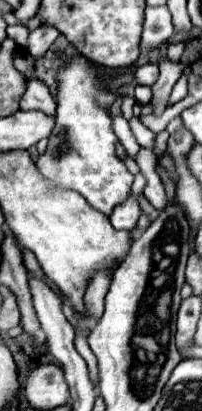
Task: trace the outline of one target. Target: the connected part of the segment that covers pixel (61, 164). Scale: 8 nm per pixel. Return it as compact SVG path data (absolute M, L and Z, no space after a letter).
M76 58L72 60L70 64L66 64L66 68L62 68L58 72L58 110L56 110L56 126L54 126L54 132L50 134L50 144L46 148L44 154L38 156L36 160L36 168L38 172L52 184L56 184L58 188L62 190L74 190L78 192L80 196L86 198L86 202L94 208L98 208L102 214L110 216L112 214L112 208L120 202L126 200L128 192L130 192L130 186L134 182L134 176L126 170L126 164L120 162L116 158L116 144L118 144L118 136L114 134L112 130L112 120L110 120L110 114L108 114L108 92L110 92L110 78L112 74L118 74L118 72L126 72L126 70L132 70L134 66L128 66L128 68L118 68L110 74L104 74L104 72L98 72L96 68L88 66L86 58Z

